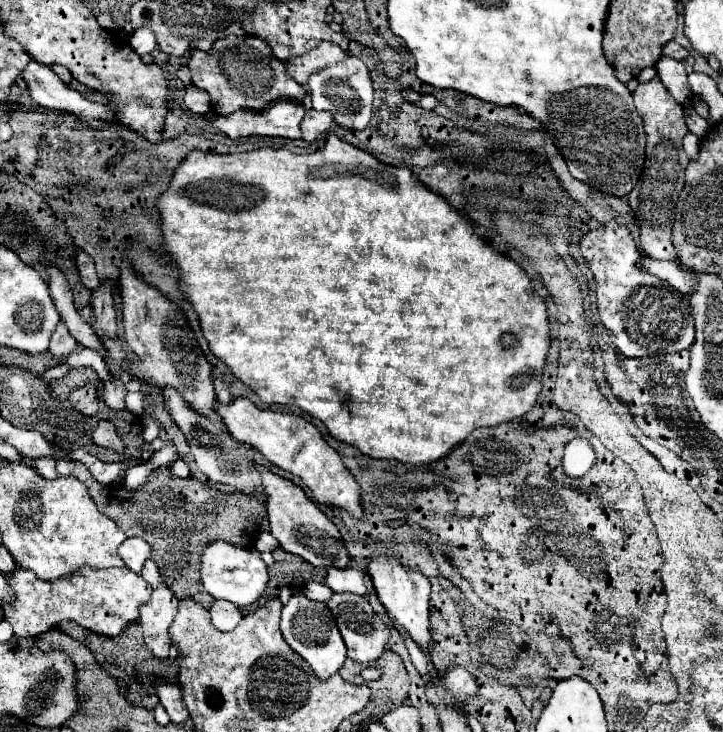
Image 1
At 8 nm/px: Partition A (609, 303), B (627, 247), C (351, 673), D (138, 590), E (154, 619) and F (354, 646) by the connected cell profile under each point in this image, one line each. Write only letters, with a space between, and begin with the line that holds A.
A B
C
D
E
F

